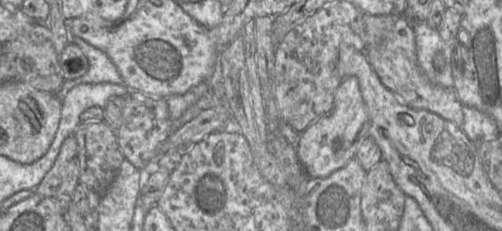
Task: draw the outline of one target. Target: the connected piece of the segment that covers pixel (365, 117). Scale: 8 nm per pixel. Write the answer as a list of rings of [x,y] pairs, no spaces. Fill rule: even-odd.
[[[346,77],[335,92],[333,110],[318,118],[298,137],[296,152],[306,175],[309,178],[325,178],[343,168],[355,158],[360,144],[368,137],[369,129],[370,119],[358,78]]]

